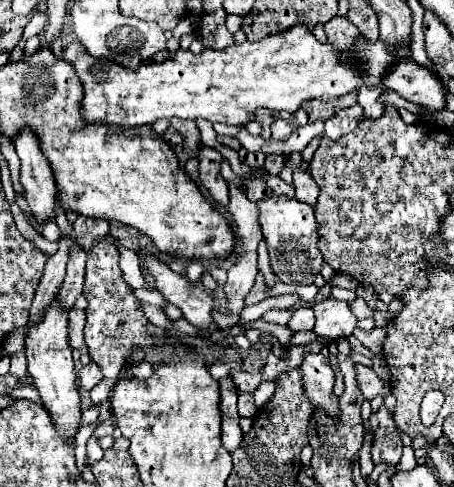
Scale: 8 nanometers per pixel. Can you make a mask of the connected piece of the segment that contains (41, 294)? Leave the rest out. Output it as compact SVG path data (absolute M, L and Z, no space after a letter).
M59 239L59 249L55 255L51 255L45 263L45 273L39 281L39 287L35 291L35 299L31 305L31 317L29 323L35 323L41 319L47 305L55 299L55 293L59 291L63 279L65 279L65 265L67 265L67 253L69 253L69 239Z

